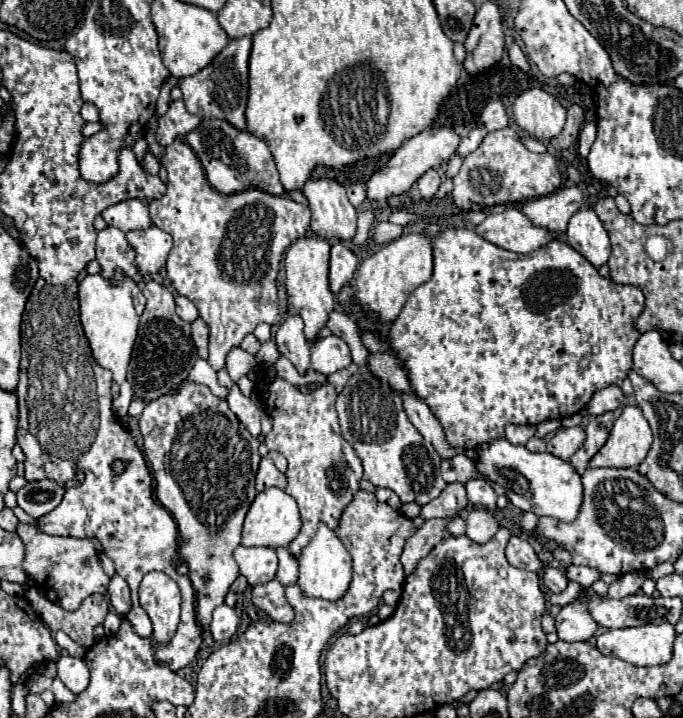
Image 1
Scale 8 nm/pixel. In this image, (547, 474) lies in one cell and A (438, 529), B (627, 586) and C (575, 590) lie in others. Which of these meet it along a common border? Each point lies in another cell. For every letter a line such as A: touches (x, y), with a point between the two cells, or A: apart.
A: apart
B: apart
C: apart

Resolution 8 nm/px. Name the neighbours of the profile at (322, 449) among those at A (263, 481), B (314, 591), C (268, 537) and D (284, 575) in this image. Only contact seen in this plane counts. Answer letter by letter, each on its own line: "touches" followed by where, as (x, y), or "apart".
A: touches (286, 480)
B: touches (314, 533)
C: touches (298, 512)
D: touches (290, 552)

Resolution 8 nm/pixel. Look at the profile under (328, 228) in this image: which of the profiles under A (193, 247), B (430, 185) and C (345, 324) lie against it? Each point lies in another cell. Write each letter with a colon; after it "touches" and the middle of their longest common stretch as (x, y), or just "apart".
A: touches (310, 214)
B: apart
C: apart

